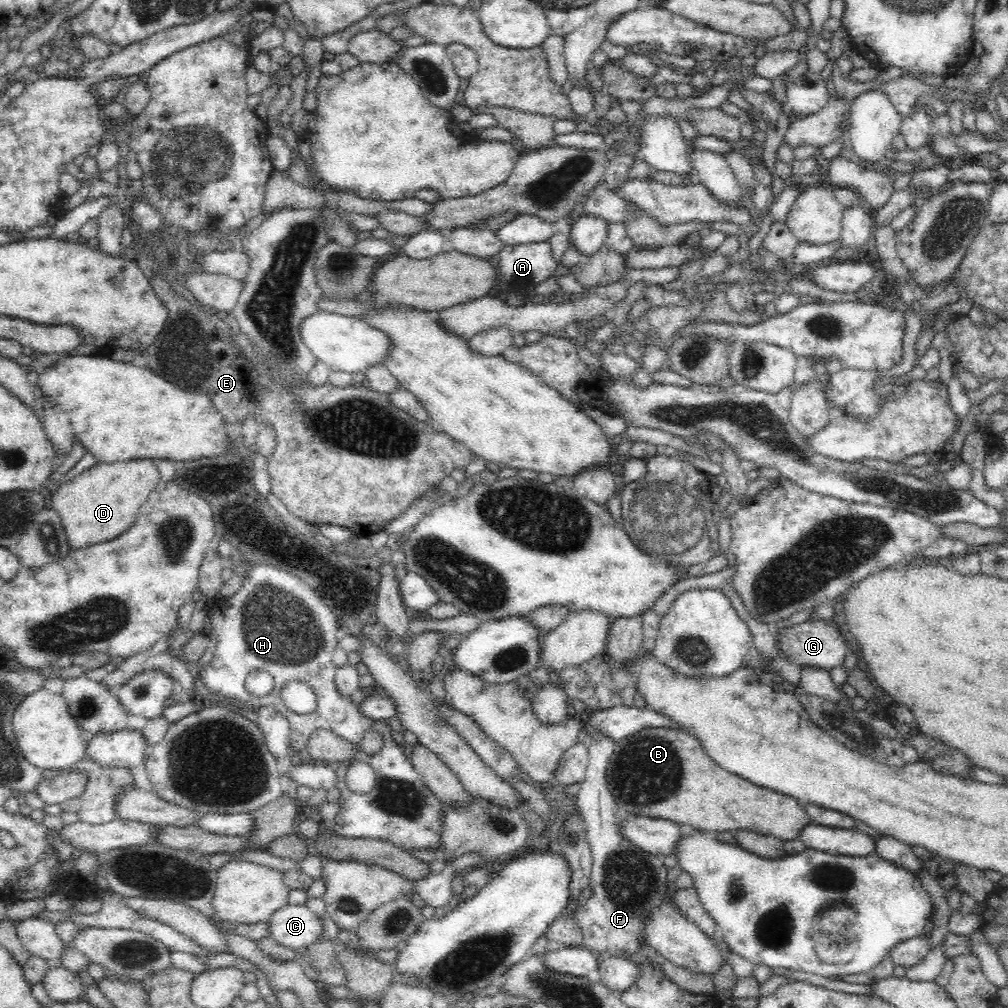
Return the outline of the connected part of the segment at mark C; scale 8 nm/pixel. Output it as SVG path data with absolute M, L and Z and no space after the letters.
M285 905L266 922L268 938L293 951L307 948L323 934L323 923L305 905Z

